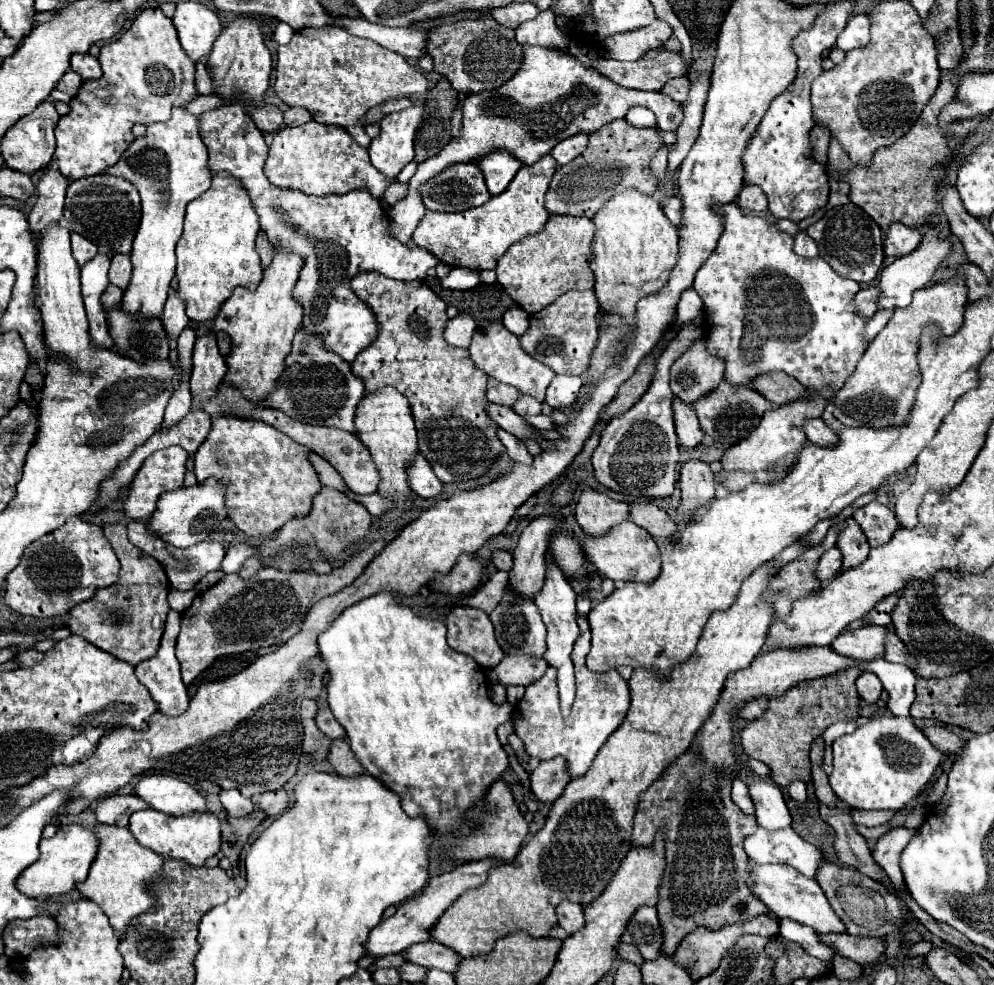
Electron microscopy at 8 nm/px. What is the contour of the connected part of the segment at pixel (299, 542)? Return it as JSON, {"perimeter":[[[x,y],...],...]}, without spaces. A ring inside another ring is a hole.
{"perimeter":[[[322,486],[322,490],[314,496],[314,504],[312,504],[308,518],[296,518],[284,524],[276,532],[276,536],[264,540],[258,546],[258,558],[264,562],[264,566],[280,568],[284,572],[286,570],[288,572],[302,572],[302,570],[312,572],[312,562],[336,560],[348,546],[366,540],[370,532],[370,524],[372,524],[372,516],[362,504],[352,502],[336,488]]]}

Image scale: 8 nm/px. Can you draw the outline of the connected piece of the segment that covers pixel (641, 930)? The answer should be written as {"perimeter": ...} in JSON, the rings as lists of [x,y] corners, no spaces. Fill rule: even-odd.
{"perimeter":[[[650,906],[638,908],[632,920],[628,922],[626,932],[622,934],[622,942],[634,944],[644,956],[644,960],[656,960],[662,956],[660,954],[662,940],[664,936],[662,936],[656,908],[650,908]]]}

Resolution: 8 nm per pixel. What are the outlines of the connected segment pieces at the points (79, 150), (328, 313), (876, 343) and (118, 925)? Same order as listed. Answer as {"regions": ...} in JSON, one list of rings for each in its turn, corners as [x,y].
{"regions":[[[[160,8],[142,10],[134,18],[130,30],[126,30],[120,38],[102,46],[98,60],[104,72],[102,78],[84,80],[78,94],[70,100],[70,112],[62,116],[60,122],[56,124],[58,144],[52,164],[60,170],[60,174],[72,180],[102,174],[108,166],[114,166],[120,160],[122,152],[128,148],[128,144],[134,140],[132,136],[134,124],[148,126],[154,122],[164,122],[168,120],[172,106],[186,106],[190,100],[198,96],[198,90],[194,86],[194,62],[182,50],[172,20],[166,18]]],[[[240,102],[226,104],[222,108],[216,108],[214,112],[200,114],[200,138],[208,150],[208,168],[216,172],[228,172],[234,176],[240,186],[248,192],[254,212],[260,218],[260,230],[266,232],[268,240],[272,242],[274,250],[288,250],[296,252],[304,258],[304,268],[300,270],[300,278],[292,290],[292,298],[302,304],[304,308],[304,320],[302,330],[314,336],[322,336],[324,346],[336,354],[340,354],[342,360],[352,362],[356,354],[360,354],[364,348],[368,348],[378,332],[376,318],[368,310],[368,306],[360,304],[360,298],[356,300],[356,294],[350,290],[350,280],[360,272],[378,272],[394,280],[424,280],[428,268],[434,268],[438,262],[434,256],[424,248],[408,248],[400,244],[392,234],[388,232],[388,214],[382,210],[380,200],[374,200],[366,190],[354,190],[342,196],[308,196],[298,190],[282,190],[268,182],[262,168],[266,162],[268,146],[264,142],[262,132],[256,128],[250,106],[242,106]]],[[[960,276],[916,290],[910,306],[894,310],[884,330],[866,348],[856,370],[846,380],[844,388],[834,396],[834,416],[844,426],[890,428],[890,424],[904,424],[908,412],[912,410],[916,390],[920,386],[920,368],[916,354],[924,326],[934,324],[940,330],[940,334],[952,336],[964,320],[962,316],[966,304],[968,288],[964,288],[964,280],[960,280]]],[[[100,824],[96,828],[96,836],[98,836],[98,852],[90,866],[90,874],[76,888],[80,890],[84,898],[96,902],[104,910],[112,928],[118,934],[124,934],[134,916],[152,908],[154,898],[150,896],[148,886],[150,886],[152,876],[156,876],[162,870],[164,858],[140,846],[128,828]]]]}

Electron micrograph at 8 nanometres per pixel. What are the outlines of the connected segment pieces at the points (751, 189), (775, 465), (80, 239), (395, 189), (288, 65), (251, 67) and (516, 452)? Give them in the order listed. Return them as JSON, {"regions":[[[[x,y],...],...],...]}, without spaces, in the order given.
{"regions":[[[[744,186],[736,198],[740,208],[746,208],[754,214],[764,214],[768,210],[768,202],[764,192],[758,186]]],[[[810,390],[810,394],[812,396],[806,400],[796,400],[794,404],[768,410],[760,420],[760,426],[748,438],[740,440],[736,446],[730,446],[722,454],[716,478],[720,480],[726,492],[740,492],[752,482],[774,484],[776,480],[782,480],[784,476],[788,476],[788,468],[792,468],[792,464],[796,462],[796,456],[800,454],[800,448],[804,448],[804,444],[808,442],[802,430],[804,420],[822,416],[824,406],[828,402],[824,396],[816,394],[814,390]]],[[[72,232],[70,240],[72,240],[72,256],[76,258],[78,266],[84,266],[88,260],[92,260],[98,254],[96,244],[92,244],[88,238]]],[[[394,182],[394,184],[392,184],[392,188],[388,188],[388,190],[386,190],[386,194],[384,194],[384,200],[386,200],[386,202],[392,206],[392,204],[400,202],[400,200],[406,196],[406,190],[408,190],[408,186],[406,186],[406,184]]],[[[304,28],[304,30],[294,32],[292,40],[286,46],[278,48],[274,88],[276,88],[278,98],[284,104],[306,108],[316,122],[342,126],[350,132],[350,136],[360,146],[368,146],[370,138],[364,132],[364,126],[360,124],[360,116],[364,116],[364,112],[368,112],[368,108],[374,108],[376,104],[382,104],[388,98],[420,96],[428,90],[428,82],[416,66],[406,62],[404,56],[390,52],[368,38],[352,36],[344,28]]],[[[238,18],[230,26],[222,30],[218,40],[214,42],[212,52],[208,54],[208,74],[214,84],[214,92],[226,100],[234,100],[236,96],[248,102],[262,102],[262,96],[270,82],[272,58],[264,44],[260,22],[250,18]]],[[[498,430],[498,436],[500,436],[502,444],[506,446],[508,456],[510,456],[512,460],[516,460],[516,462],[520,462],[520,464],[532,464],[534,458],[532,458],[532,454],[526,450],[526,446],[524,446],[522,440],[518,440],[516,436],[508,434],[506,430]]]]}

